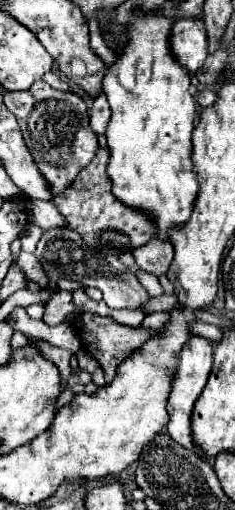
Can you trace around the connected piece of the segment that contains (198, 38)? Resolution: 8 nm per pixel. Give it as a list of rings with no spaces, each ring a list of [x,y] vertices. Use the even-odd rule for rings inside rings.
[[[177,20],[171,26],[169,50],[181,66],[195,74],[207,58],[207,32],[201,20]]]

